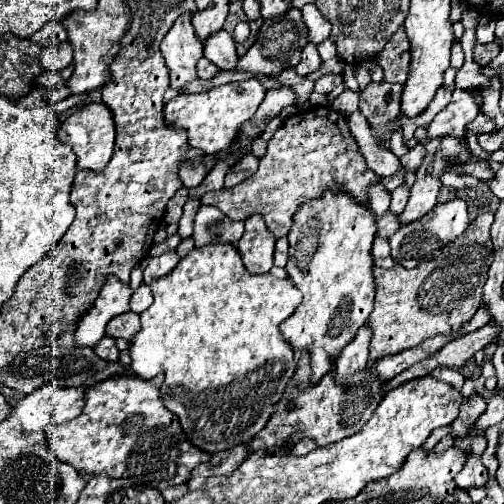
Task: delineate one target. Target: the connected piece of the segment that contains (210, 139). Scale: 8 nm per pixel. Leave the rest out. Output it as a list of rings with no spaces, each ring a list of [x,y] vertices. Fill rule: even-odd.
[[[256,79],[220,85],[220,87],[214,87],[210,91],[198,93],[198,95],[180,93],[178,97],[174,97],[166,103],[164,121],[168,125],[174,125],[176,129],[186,129],[190,147],[196,147],[208,155],[214,155],[214,153],[230,147],[230,141],[234,141],[234,133],[238,131],[238,125],[242,125],[256,113],[258,105],[262,103],[264,93],[266,93],[266,89]]]

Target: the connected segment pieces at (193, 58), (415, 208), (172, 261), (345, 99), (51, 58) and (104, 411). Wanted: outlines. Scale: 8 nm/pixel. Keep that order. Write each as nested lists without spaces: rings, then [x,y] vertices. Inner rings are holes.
[[[182,13],[168,35],[164,37],[162,55],[170,69],[170,83],[172,87],[182,89],[186,83],[196,79],[196,63],[202,57],[204,45],[198,41],[194,27],[192,27],[192,13]]]
[[[418,127],[414,137],[424,145],[426,155],[424,155],[422,165],[416,171],[416,183],[412,185],[412,195],[408,199],[408,205],[406,205],[404,213],[400,215],[402,225],[424,217],[436,205],[436,197],[438,197],[440,187],[442,187],[440,177],[432,175],[434,153],[440,149],[440,137],[430,139],[426,133],[426,127]]]
[[[168,251],[168,253],[160,255],[160,257],[152,257],[148,267],[144,269],[144,283],[148,285],[148,283],[156,281],[158,277],[168,275],[178,265],[178,261],[180,261],[180,257],[178,257],[176,251]]]
[[[344,89],[336,99],[334,99],[334,109],[342,115],[352,115],[356,109],[358,109],[358,101],[360,101],[360,95],[354,93],[354,91],[348,91]]]
[[[64,41],[60,45],[44,47],[42,55],[40,55],[40,63],[44,69],[62,71],[64,67],[68,67],[72,63],[72,45],[68,41]]]
[[[114,375],[86,389],[86,405],[74,421],[52,425],[48,447],[54,455],[88,475],[130,479],[135,486],[166,489],[188,481],[192,469],[210,461],[210,453],[194,449],[174,413],[160,399],[162,375],[140,379],[136,375]]]

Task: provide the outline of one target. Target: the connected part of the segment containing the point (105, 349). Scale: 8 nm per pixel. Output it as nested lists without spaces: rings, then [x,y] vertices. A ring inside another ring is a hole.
[[[102,337],[94,345],[94,353],[100,359],[104,359],[104,361],[118,361],[118,355],[120,355],[120,351],[118,351],[118,347],[116,347],[116,343],[114,343],[112,337]]]

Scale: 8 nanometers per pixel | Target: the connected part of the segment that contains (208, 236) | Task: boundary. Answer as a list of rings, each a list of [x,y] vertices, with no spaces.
[[[200,205],[194,223],[194,241],[196,247],[214,245],[214,243],[236,243],[244,233],[244,223],[234,221],[224,215],[220,209],[210,205]]]

